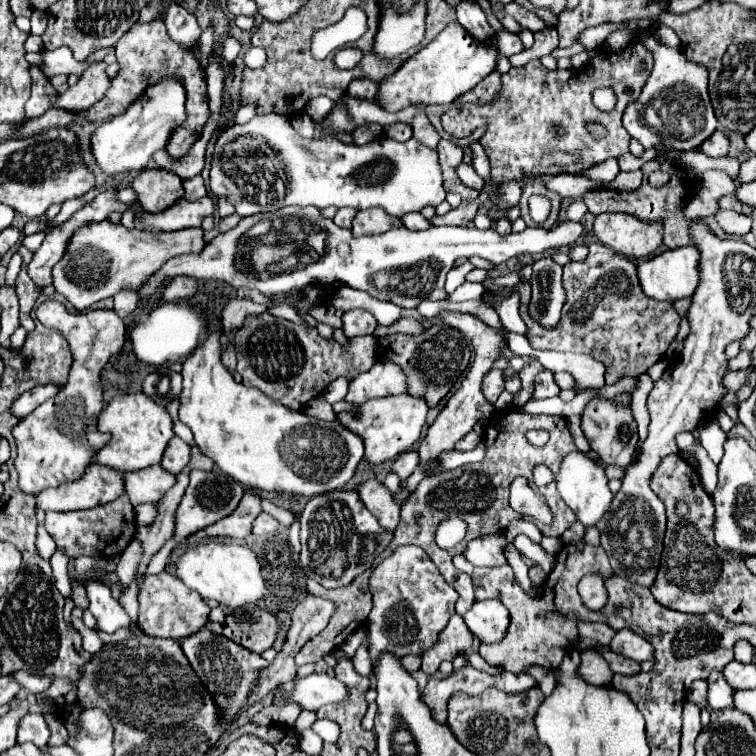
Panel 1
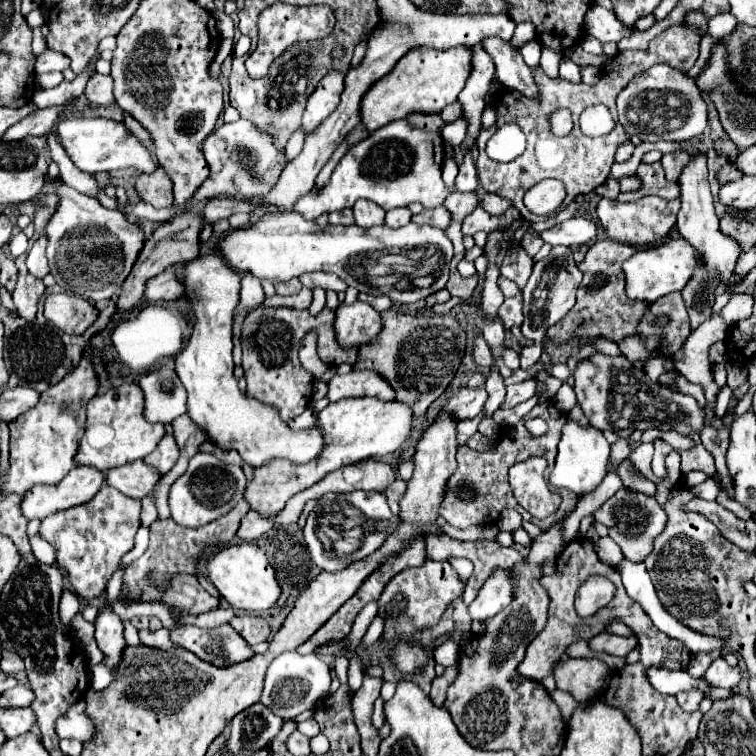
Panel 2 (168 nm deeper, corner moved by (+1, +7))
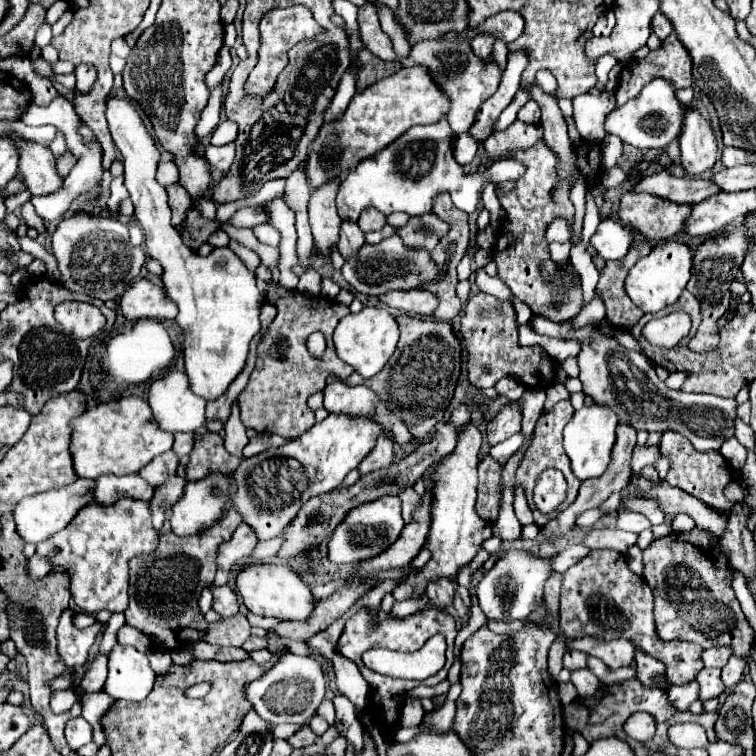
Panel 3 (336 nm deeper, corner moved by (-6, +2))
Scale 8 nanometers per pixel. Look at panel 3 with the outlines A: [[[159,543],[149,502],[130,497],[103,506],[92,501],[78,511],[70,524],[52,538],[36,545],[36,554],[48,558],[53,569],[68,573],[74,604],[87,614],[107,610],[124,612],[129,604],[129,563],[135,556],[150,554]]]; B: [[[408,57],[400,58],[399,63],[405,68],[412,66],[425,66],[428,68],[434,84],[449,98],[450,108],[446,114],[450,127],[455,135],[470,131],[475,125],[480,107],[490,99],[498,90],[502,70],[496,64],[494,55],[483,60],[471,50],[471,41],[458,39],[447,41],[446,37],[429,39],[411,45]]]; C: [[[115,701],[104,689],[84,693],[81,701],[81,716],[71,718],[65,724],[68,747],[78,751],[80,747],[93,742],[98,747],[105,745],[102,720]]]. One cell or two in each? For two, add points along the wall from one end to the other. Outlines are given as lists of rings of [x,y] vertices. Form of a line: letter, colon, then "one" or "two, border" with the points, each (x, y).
A: one
B: one
C: two, border (81, 717), (91, 726), (91, 741)

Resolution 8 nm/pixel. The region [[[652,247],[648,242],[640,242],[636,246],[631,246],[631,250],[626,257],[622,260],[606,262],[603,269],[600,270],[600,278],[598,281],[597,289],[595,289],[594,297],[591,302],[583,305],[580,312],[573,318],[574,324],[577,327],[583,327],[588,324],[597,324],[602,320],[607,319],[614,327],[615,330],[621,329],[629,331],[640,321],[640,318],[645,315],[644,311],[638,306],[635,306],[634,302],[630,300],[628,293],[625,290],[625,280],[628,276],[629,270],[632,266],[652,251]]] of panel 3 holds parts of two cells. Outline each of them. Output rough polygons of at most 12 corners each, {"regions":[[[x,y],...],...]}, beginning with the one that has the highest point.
{"regions":[[[631,246],[622,260],[606,262],[597,289],[614,329],[629,331],[645,315],[630,300],[625,280],[652,251]],[[595,289],[573,321],[577,327],[599,325],[606,319],[602,295]]]}

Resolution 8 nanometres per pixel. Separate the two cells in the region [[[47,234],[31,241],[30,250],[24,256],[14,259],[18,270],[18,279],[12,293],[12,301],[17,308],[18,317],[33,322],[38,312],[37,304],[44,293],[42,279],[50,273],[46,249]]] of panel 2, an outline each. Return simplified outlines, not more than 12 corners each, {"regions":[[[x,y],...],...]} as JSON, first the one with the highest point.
{"regions":[[[47,234],[31,241],[26,266],[29,274],[43,279],[50,273]],[[25,255],[14,259],[12,301],[18,317],[33,322],[46,287],[29,274]]]}

